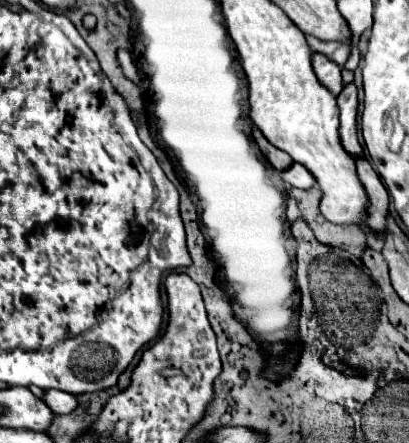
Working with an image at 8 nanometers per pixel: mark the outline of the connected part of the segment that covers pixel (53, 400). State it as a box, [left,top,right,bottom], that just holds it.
[41,389,77,415]

